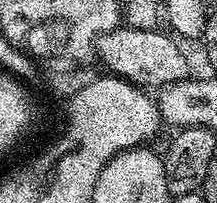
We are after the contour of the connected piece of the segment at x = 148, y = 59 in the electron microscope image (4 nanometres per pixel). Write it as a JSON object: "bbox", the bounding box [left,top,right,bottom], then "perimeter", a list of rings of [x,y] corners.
{"bbox":[95,26,190,90],"perimeter":[[[122,26],[103,34],[95,45],[95,56],[105,63],[104,71],[130,84],[146,90],[157,90],[167,84],[174,84],[190,75],[189,64],[181,53],[181,48],[161,30],[137,29]]]}

